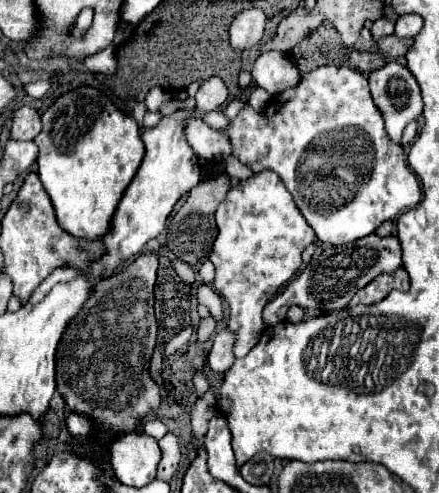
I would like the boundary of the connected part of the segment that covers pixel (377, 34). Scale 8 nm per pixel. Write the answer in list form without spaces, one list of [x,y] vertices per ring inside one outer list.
[[[386,16],[378,18],[378,20],[372,24],[372,28],[370,28],[370,34],[372,34],[374,40],[378,40],[378,38],[382,38],[382,36],[390,36],[392,32],[394,32],[394,22],[388,20]]]

